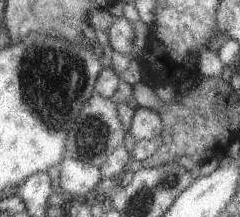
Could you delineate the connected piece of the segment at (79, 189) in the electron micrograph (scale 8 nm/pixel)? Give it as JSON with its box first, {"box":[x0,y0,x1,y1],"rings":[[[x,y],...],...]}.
{"box":[60,158,103,199],"rings":[[[64,158],[60,163],[61,193],[70,199],[84,199],[103,178],[98,166],[86,165],[75,159]]]}

